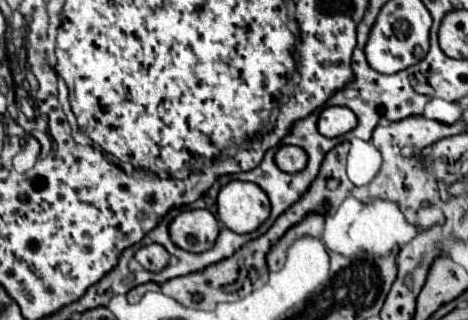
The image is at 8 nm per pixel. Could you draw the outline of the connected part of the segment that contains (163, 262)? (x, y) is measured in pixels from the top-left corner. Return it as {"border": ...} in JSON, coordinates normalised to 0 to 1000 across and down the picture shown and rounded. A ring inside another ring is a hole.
{"border":[[[314,763],[314,769],[301,769],[293,788],[288,788],[288,813],[310,838],[310,844],[323,844],[323,850],[335,850],[335,844],[348,844],[361,819],[361,788],[344,769],[344,763]]]}

